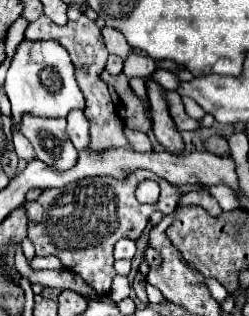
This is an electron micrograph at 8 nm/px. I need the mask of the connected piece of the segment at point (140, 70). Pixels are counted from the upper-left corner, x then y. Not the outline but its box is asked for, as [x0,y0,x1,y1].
[123,51,155,79]

